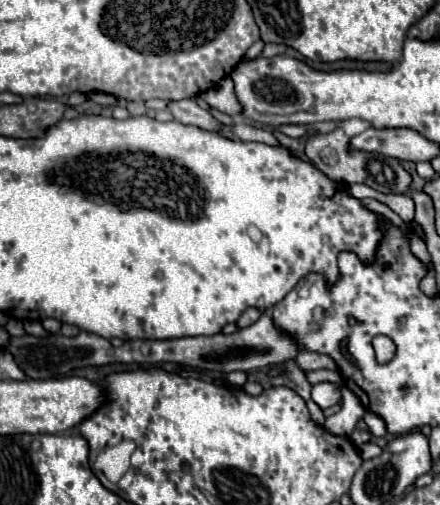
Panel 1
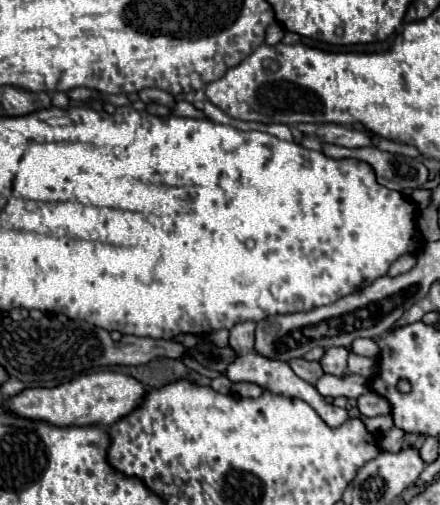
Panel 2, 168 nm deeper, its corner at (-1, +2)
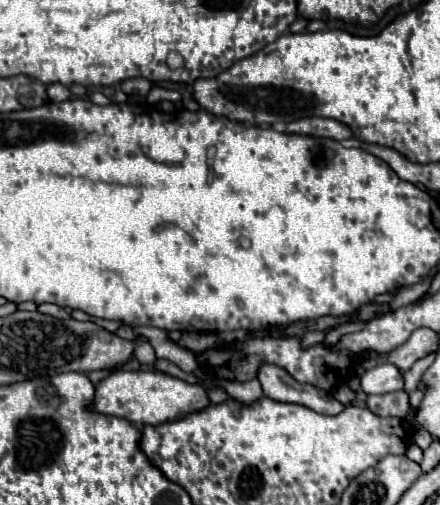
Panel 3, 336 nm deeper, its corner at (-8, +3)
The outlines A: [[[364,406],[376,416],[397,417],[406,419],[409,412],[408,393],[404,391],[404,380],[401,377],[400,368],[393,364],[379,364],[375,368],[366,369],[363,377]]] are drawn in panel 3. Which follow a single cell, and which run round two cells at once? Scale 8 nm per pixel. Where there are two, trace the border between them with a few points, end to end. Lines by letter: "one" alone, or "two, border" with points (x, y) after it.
A: two, border (403, 390), (366, 394), (364, 396)

